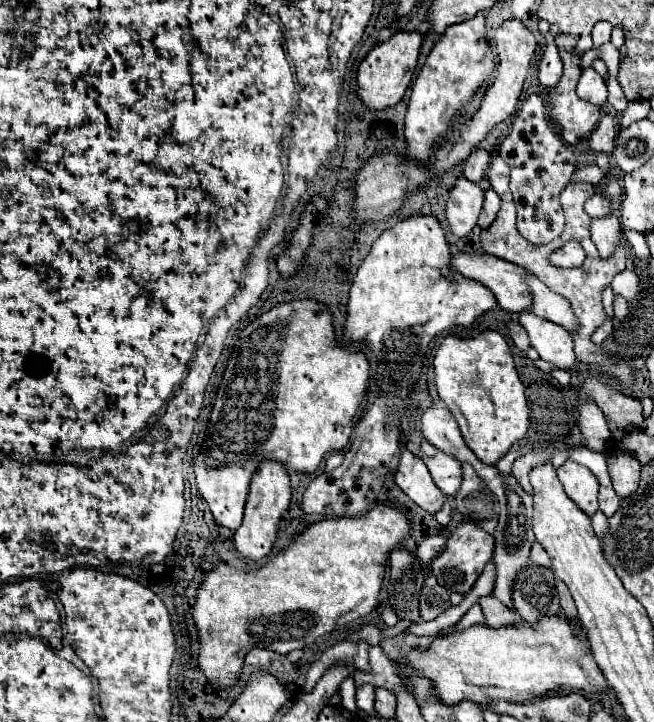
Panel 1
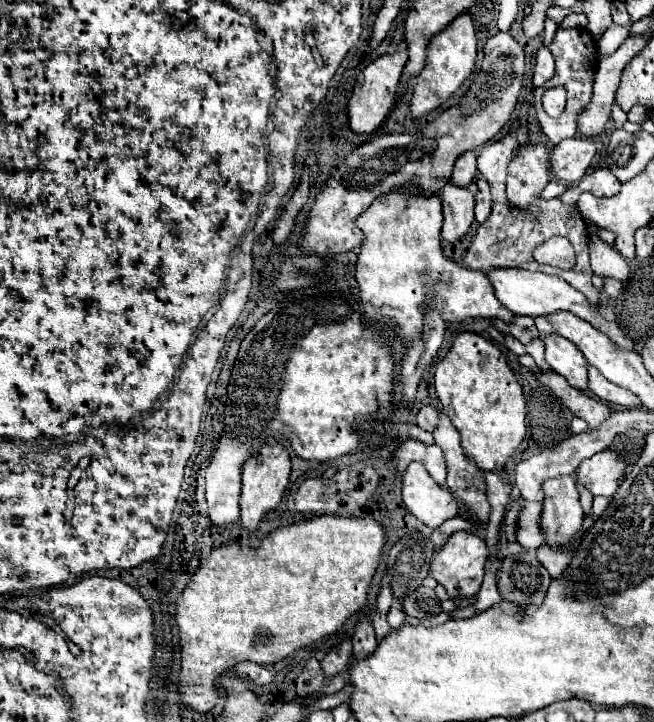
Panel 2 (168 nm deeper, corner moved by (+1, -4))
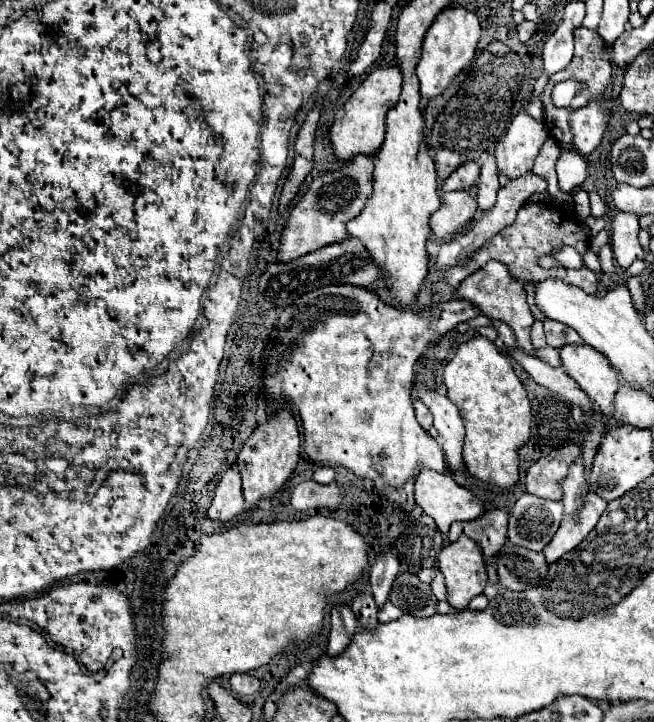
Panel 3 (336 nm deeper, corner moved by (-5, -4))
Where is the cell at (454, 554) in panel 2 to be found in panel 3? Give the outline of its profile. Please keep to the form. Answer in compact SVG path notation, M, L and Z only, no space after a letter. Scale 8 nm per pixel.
M465 534L439 552L437 564L445 576L447 600L457 610L467 608L469 600L479 596L487 586L483 550Z

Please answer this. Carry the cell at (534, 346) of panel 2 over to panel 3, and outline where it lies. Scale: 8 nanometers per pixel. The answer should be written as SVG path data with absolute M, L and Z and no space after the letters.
M539 320L531 326L531 342L533 342L535 348L545 348L547 346L545 334L543 334L543 324Z

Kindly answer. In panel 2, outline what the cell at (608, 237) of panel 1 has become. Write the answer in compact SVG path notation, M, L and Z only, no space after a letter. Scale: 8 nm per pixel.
M591 236L589 250L591 250L591 268L595 274L613 276L617 280L629 278L629 266L625 258L611 244L599 240L597 236Z

